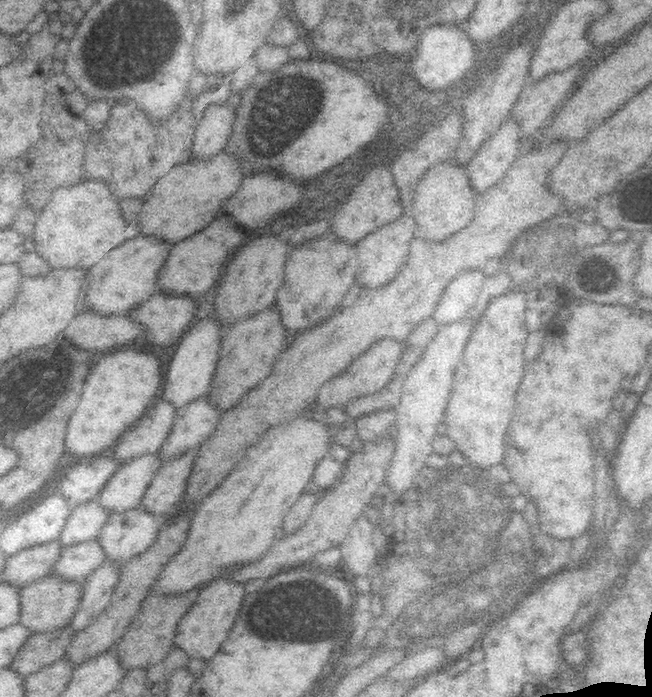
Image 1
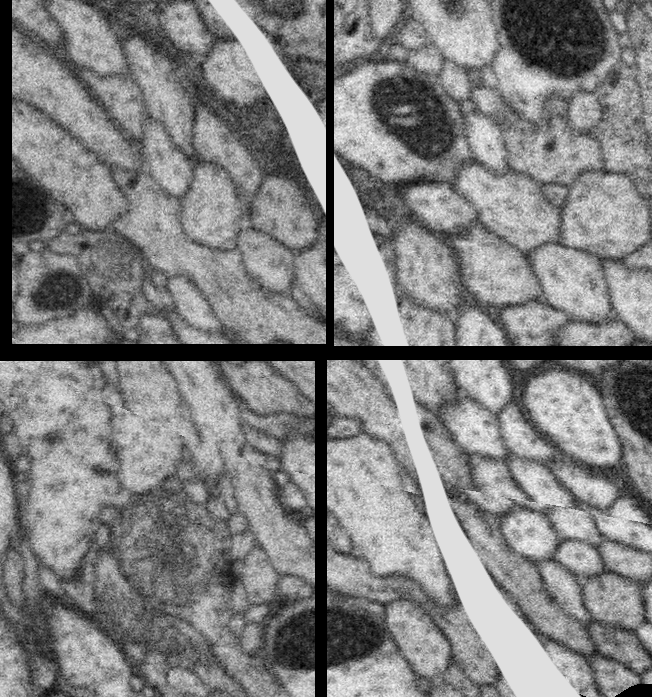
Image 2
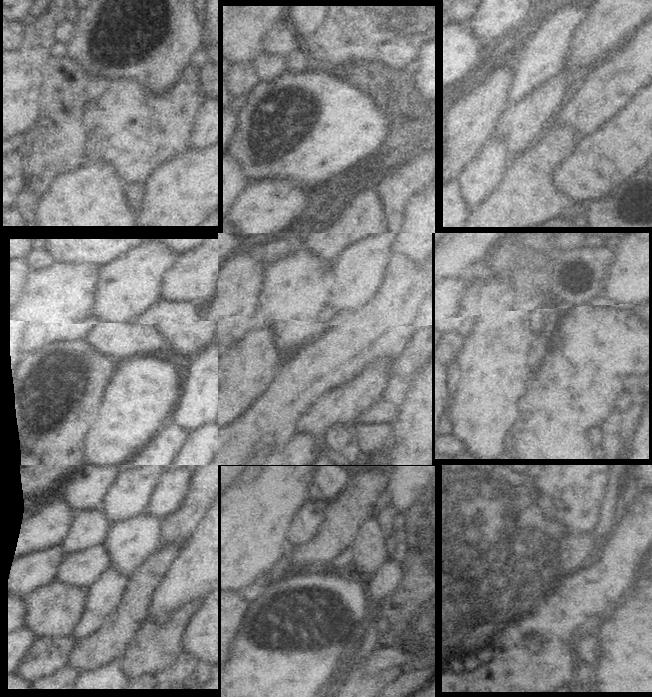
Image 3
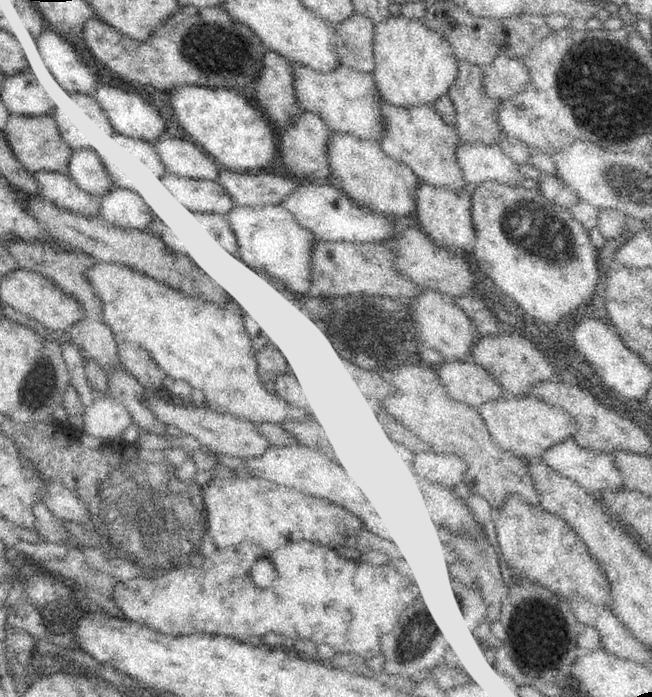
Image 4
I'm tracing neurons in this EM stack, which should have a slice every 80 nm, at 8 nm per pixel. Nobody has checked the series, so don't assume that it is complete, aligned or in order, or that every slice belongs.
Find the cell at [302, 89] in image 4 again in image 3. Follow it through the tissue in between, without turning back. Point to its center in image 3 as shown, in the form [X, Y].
[132, 283]

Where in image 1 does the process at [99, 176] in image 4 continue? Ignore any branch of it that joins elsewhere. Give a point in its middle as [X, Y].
[78, 561]

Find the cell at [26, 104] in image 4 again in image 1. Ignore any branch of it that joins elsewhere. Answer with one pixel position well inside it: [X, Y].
[2, 607]

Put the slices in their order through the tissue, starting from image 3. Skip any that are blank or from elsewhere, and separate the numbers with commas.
3, 1, 2, 4

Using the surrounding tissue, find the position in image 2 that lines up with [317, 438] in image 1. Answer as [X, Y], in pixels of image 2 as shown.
[341, 463]

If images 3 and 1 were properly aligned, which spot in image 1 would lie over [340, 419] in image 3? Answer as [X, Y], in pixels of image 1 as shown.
[338, 412]

